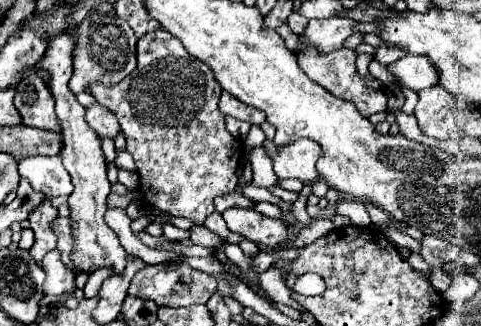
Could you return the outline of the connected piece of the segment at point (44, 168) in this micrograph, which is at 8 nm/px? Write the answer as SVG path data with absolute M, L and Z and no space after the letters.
M26 157L18 161L20 175L26 177L34 191L40 191L48 197L70 195L72 181L64 169L60 157Z

